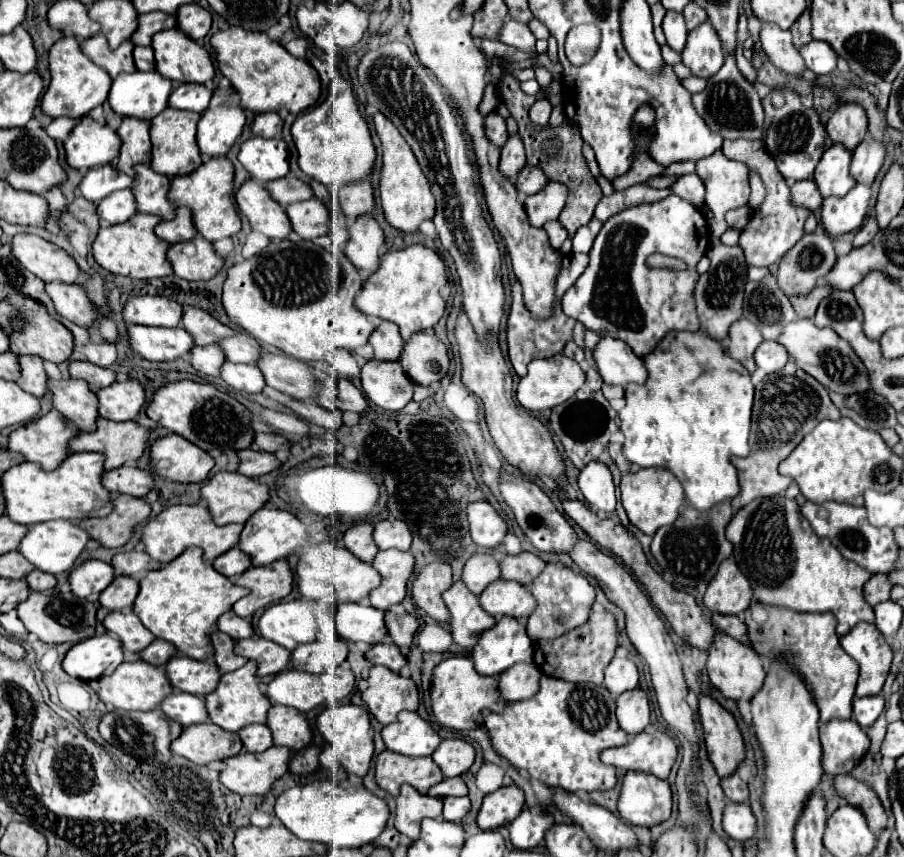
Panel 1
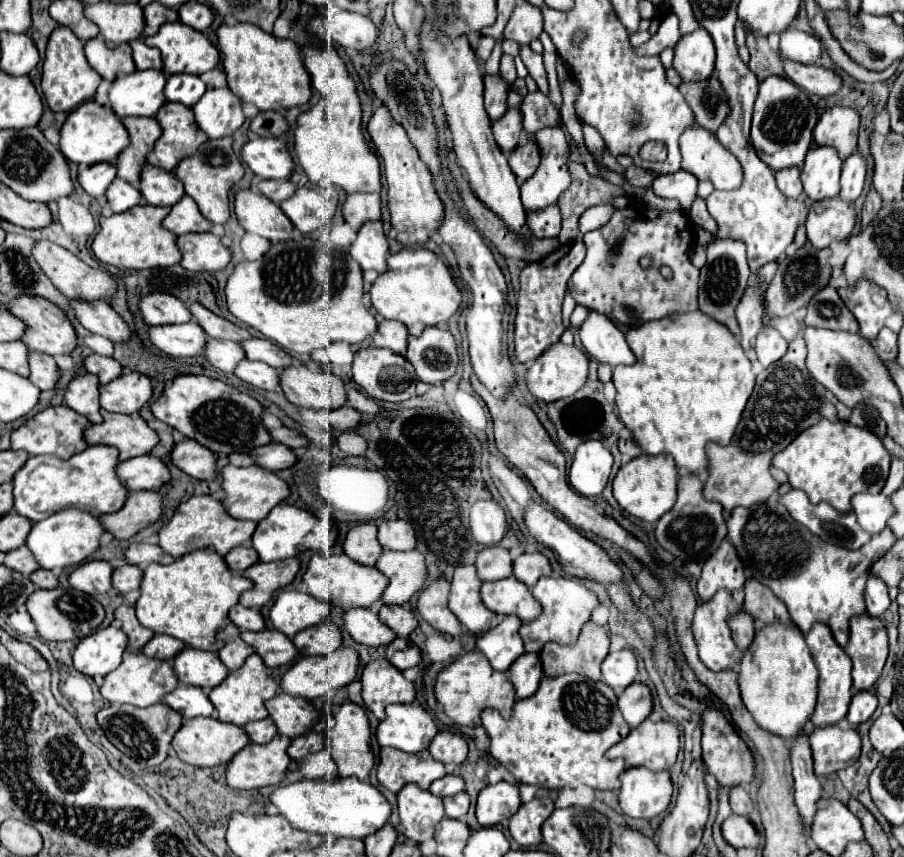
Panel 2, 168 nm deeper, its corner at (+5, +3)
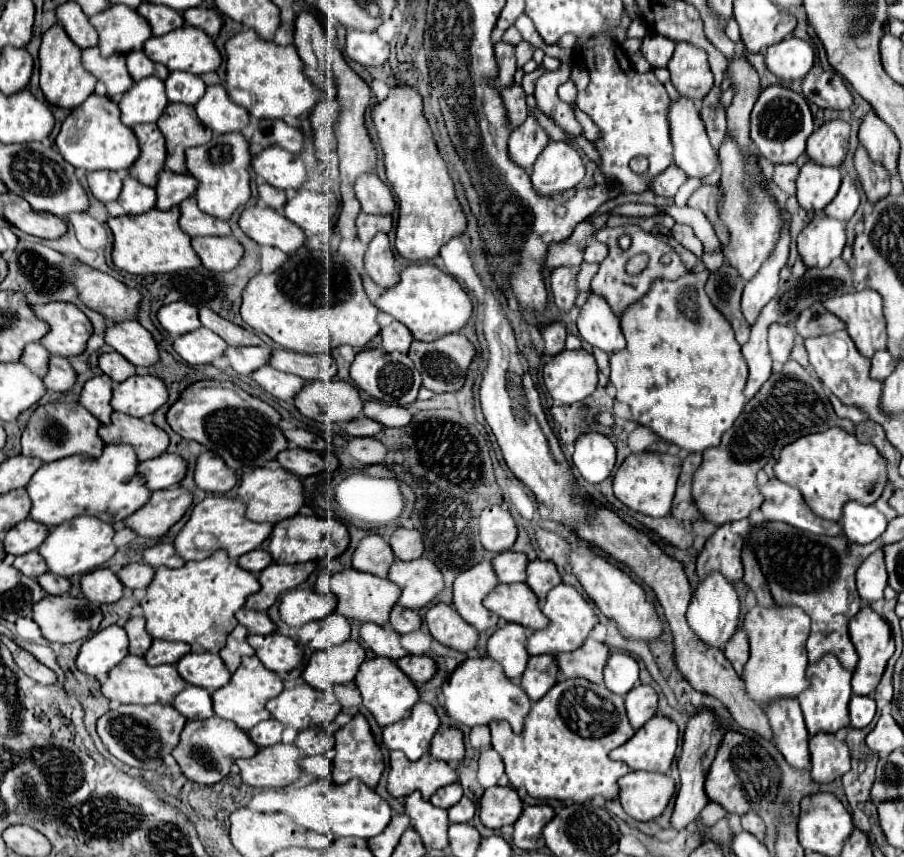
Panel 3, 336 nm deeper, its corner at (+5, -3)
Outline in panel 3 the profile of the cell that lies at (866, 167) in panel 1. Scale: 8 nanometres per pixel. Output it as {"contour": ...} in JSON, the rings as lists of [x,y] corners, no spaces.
{"contour":[[[843,174],[841,188],[839,188],[837,196],[833,198],[833,202],[823,212],[833,216],[833,218],[839,218],[839,220],[849,220],[855,214],[857,206],[859,206],[857,182],[849,174]]]}

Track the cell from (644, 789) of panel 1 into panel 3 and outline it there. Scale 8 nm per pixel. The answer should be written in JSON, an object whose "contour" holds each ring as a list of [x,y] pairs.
{"contour":[[[629,772],[619,778],[619,800],[623,810],[641,822],[661,816],[673,792],[675,782],[665,774]]]}

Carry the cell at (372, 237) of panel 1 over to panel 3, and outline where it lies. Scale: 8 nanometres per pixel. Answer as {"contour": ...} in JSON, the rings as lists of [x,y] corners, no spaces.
{"contour":[[[379,232],[369,242],[365,252],[365,274],[379,286],[391,288],[399,280],[399,272],[395,268],[395,258],[387,240],[387,234]]]}

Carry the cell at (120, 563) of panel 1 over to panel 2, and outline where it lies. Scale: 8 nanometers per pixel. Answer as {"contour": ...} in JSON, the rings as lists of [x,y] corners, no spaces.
{"contour":[[[131,544],[125,552],[129,564],[137,564],[139,568],[147,568],[151,562],[163,562],[171,564],[173,558],[159,546],[159,544]]]}

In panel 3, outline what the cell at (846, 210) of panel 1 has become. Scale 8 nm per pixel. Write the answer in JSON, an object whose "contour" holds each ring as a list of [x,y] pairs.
{"contour":[[[817,214],[797,236],[797,248],[805,266],[823,268],[829,266],[833,258],[841,256],[845,240],[847,228],[843,220]]]}

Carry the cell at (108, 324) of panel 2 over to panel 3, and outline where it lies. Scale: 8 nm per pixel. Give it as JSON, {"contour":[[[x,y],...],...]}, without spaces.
{"contour":[[[113,322],[105,328],[105,344],[109,344],[123,358],[131,360],[133,366],[151,366],[159,360],[157,344],[153,336],[137,322]]]}

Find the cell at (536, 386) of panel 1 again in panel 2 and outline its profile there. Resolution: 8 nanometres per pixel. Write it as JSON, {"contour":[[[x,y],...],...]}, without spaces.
{"contour":[[[557,342],[551,348],[547,348],[537,360],[531,362],[531,366],[527,368],[527,384],[535,398],[553,402],[573,396],[587,382],[587,374],[589,374],[589,358],[585,356],[585,352],[581,352],[577,346]]]}

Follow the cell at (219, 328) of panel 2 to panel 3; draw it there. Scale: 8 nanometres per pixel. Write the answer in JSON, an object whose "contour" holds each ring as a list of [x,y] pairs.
{"contour":[[[209,308],[199,310],[199,320],[205,328],[219,334],[229,346],[261,346],[263,344],[261,338],[255,332],[249,332],[249,330],[237,326],[237,324],[231,324],[229,320],[217,316]]]}

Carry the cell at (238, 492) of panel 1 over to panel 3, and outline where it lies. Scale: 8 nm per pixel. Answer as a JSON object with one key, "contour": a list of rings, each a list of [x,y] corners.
{"contour":[[[255,468],[253,472],[243,474],[241,484],[237,488],[237,494],[239,494],[239,498],[243,498],[243,504],[247,506],[245,516],[253,522],[275,524],[279,520],[295,516],[299,512],[299,508],[303,506],[303,484],[301,484],[301,480],[283,468],[277,468],[277,470]]]}

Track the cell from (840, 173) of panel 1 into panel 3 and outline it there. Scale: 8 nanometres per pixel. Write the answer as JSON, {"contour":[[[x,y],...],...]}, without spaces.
{"contour":[[[805,162],[797,178],[797,200],[805,210],[821,212],[837,194],[841,184],[839,168]]]}

